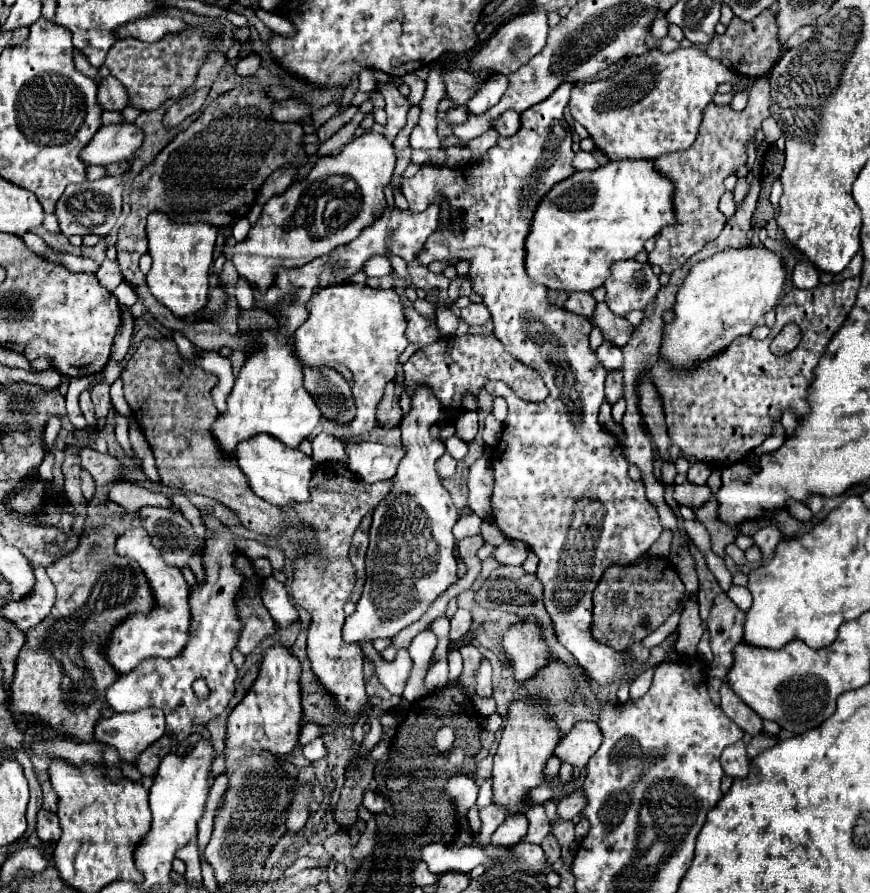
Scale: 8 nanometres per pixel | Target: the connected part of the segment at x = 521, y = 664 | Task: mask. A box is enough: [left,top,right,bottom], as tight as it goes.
[502,620,552,680]

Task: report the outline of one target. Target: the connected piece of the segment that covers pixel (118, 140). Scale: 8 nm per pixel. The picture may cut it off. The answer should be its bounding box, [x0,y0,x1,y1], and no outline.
[80,124,142,166]

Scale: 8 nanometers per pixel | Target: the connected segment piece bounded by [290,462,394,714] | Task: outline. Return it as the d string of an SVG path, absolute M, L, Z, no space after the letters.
M338 462L324 486L310 488L310 502L294 502L290 506L296 518L310 530L316 540L310 554L298 554L292 560L294 576L290 586L296 606L304 608L312 616L308 628L308 658L318 680L336 698L338 706L346 710L346 714L360 714L370 710L364 692L362 650L354 642L348 644L342 638L342 626L346 620L344 604L352 598L356 584L356 570L350 562L350 542L356 528L360 526L360 520L372 512L384 496L388 496L392 486L392 478L376 484L364 484L354 472Z

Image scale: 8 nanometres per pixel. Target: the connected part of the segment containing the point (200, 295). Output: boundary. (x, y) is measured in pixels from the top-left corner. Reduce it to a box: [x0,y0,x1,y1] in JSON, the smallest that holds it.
[146,212,218,318]

